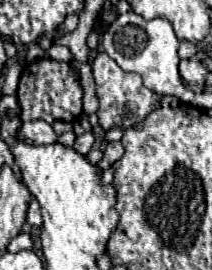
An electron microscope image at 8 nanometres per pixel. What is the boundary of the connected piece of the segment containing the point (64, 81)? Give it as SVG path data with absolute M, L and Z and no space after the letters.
M51 57L37 59L27 63L21 73L21 81L17 87L17 99L21 107L23 121L43 119L47 123L55 121L77 121L83 113L83 87L79 83L79 73L71 63L55 61Z

